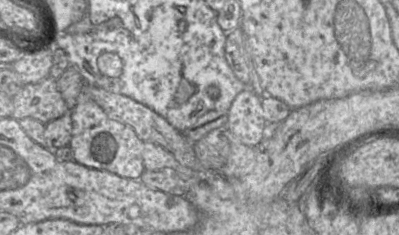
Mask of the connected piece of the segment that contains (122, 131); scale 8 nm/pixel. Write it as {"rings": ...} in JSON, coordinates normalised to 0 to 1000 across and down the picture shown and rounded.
{"rings":[[[198,400],[195,434],[173,472],[180,502],[180,587],[173,626],[183,685],[221,715],[268,728],[296,749],[351,766],[363,732],[358,689],[361,600],[321,532],[268,489],[221,409]]]}

